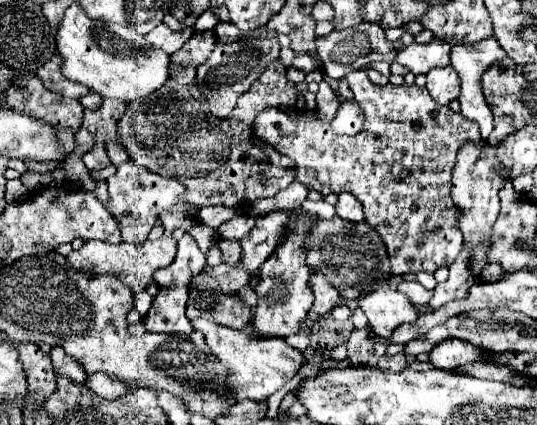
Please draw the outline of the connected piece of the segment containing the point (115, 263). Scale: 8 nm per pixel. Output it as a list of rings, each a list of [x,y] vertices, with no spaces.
[[[173,235],[161,237],[159,241],[145,241],[143,245],[133,245],[133,243],[105,243],[105,241],[87,241],[79,251],[71,251],[67,255],[67,263],[79,271],[91,271],[95,275],[119,275],[121,281],[133,291],[139,293],[143,291],[151,281],[153,281],[153,273],[157,269],[163,269],[165,265],[171,265],[171,261],[175,259],[177,253],[177,241]]]

